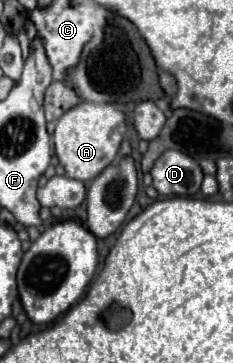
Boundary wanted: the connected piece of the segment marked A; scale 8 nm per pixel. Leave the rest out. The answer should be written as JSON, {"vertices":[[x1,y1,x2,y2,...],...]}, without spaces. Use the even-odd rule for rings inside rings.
{"vertices":[[83,99,74,108,70,108,56,122,54,130,54,150,60,164,66,170,66,176,80,182,96,178,104,168,108,168,116,160,124,132,126,132,126,116,112,104,86,102]]}

